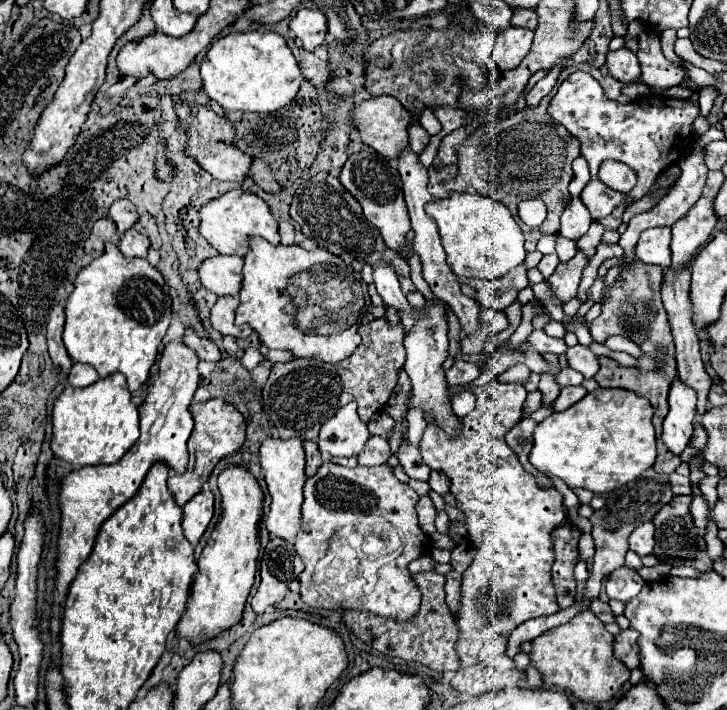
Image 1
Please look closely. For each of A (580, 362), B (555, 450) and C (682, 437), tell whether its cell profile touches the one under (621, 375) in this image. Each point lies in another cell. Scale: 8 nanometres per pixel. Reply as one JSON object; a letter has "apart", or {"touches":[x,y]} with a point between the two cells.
{"A":{"touches":[599,367]},"B":{"touches":[639,396]},"C":{"touches":[667,406]}}

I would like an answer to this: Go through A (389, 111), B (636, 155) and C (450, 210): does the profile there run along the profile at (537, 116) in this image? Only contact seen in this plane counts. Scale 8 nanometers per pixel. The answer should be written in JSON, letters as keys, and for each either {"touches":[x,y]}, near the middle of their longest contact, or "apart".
{"A":"apart","B":{"touches":[564,127]},"C":{"touches":[499,202]}}

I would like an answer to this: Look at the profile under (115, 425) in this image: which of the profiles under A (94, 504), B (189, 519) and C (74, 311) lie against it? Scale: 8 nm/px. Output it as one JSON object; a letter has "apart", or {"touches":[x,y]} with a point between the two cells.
{"A":{"touches":[124,452]},"B":"apart","C":{"touches":[107,375]}}

